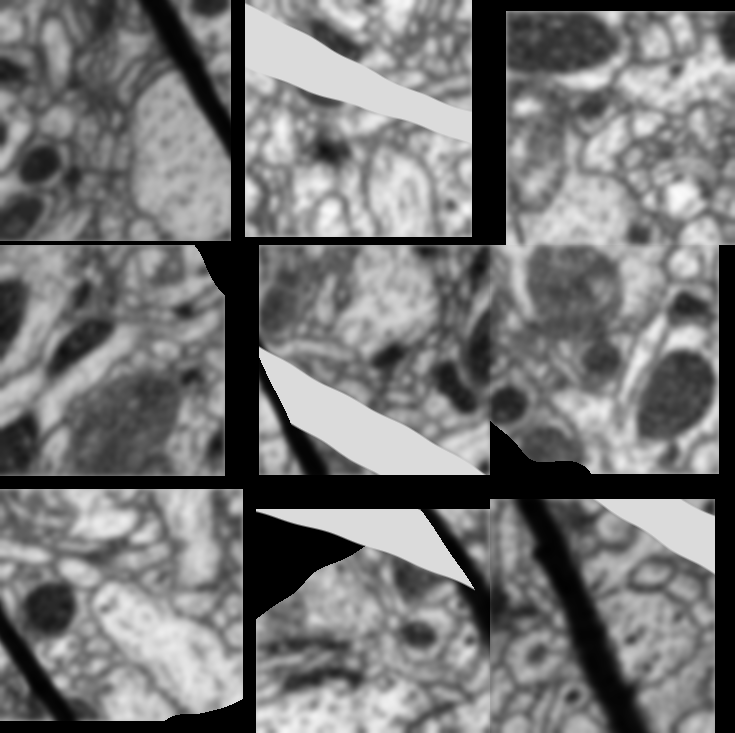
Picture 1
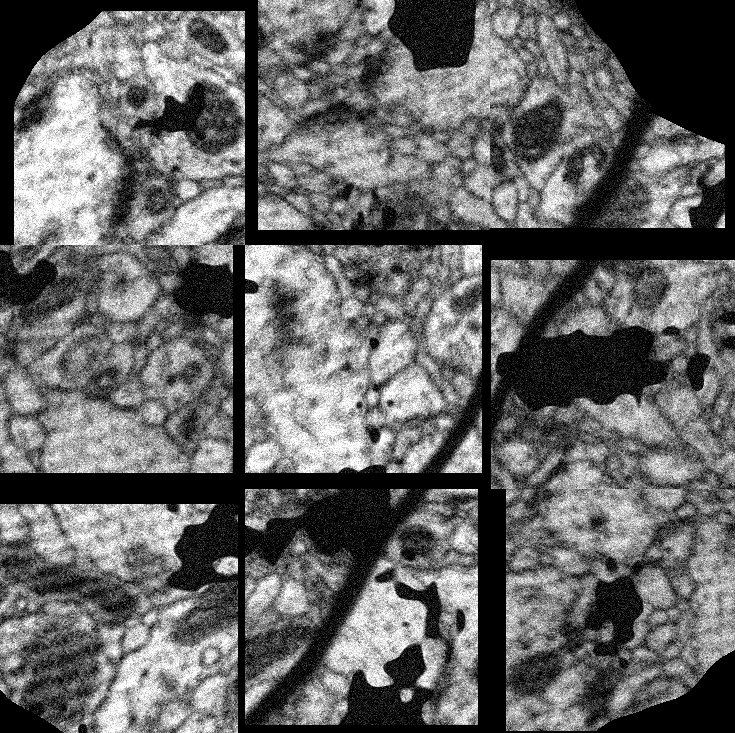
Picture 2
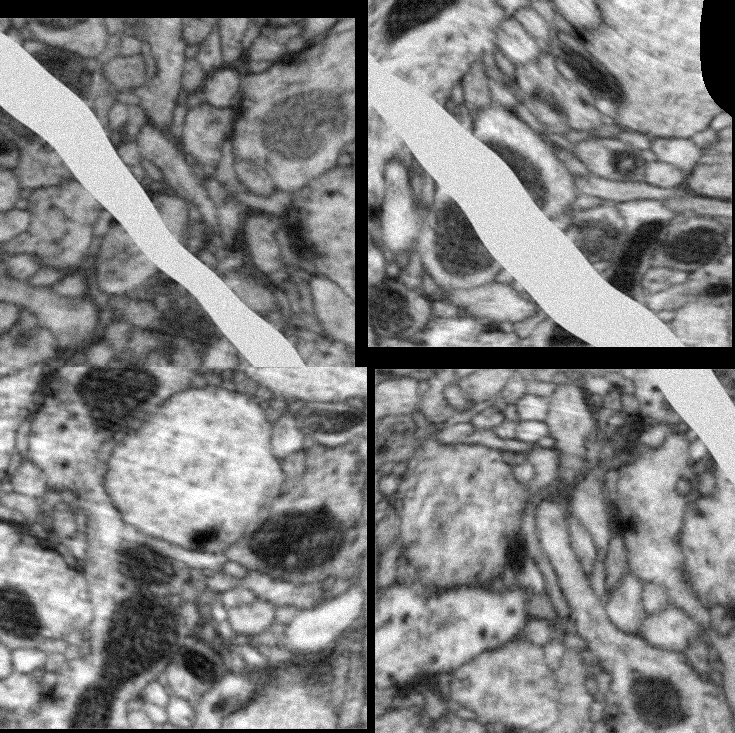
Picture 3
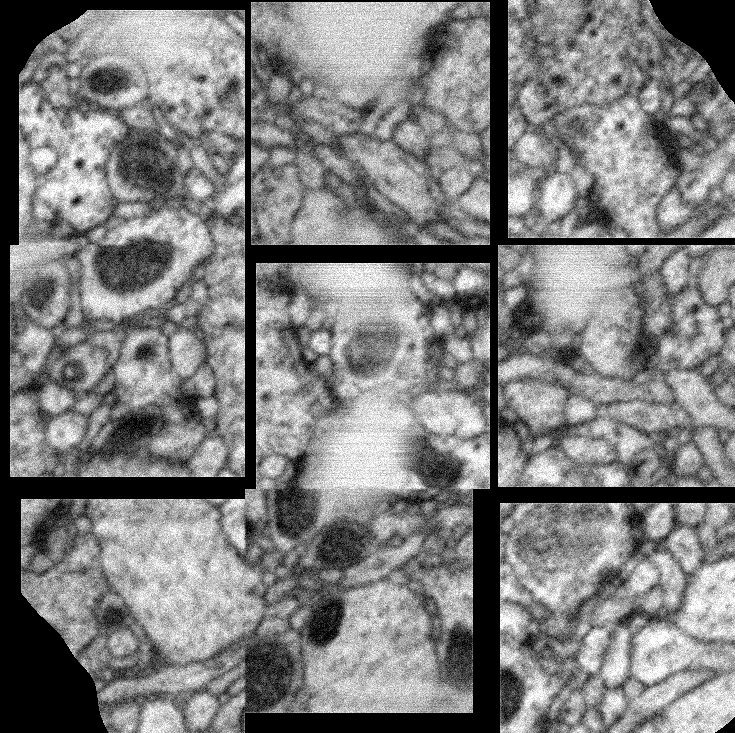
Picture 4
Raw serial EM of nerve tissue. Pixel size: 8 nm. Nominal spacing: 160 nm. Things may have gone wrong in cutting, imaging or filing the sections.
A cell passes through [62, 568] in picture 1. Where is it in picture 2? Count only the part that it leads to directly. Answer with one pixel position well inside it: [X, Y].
[655, 592]

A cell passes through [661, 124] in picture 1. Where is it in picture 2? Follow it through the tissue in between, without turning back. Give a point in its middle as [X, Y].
[126, 290]

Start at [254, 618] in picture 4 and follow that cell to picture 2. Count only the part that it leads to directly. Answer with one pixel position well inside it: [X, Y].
[292, 602]

